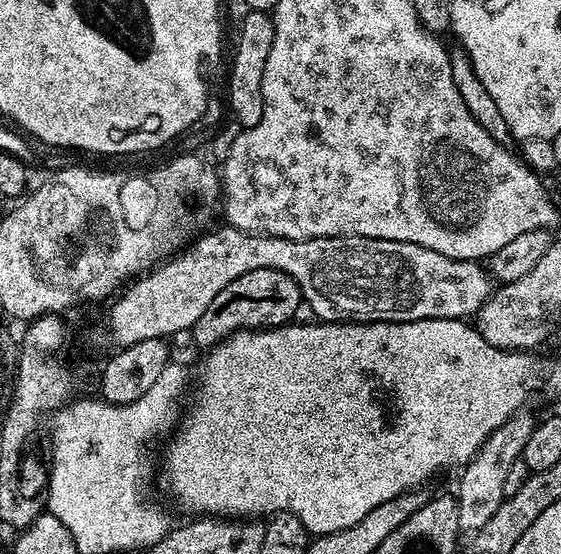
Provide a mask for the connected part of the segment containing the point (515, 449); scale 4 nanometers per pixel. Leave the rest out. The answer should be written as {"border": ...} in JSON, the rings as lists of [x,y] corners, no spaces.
{"border":[[[518,413],[503,424],[495,433],[491,433],[483,441],[483,445],[475,453],[475,457],[460,468],[461,480],[457,483],[455,498],[459,509],[459,525],[462,532],[476,533],[495,517],[495,509],[506,500],[503,493],[503,481],[507,481],[507,472],[515,461],[520,459],[523,445],[527,445],[527,437],[531,437],[535,419],[526,413]]]}

